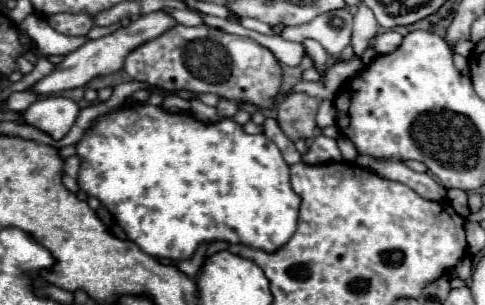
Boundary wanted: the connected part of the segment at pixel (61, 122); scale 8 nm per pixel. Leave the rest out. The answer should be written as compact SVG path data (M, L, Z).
M46 96L30 104L22 116L26 124L46 132L52 140L62 140L70 132L78 112L80 108L74 100L64 96Z

